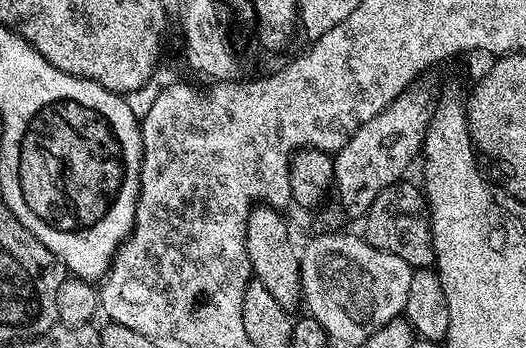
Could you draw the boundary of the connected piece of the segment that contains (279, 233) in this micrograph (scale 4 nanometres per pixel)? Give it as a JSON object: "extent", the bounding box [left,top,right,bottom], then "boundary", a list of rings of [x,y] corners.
{"extent":[245,206,303,310],"boundary":[[[256,206],[251,209],[245,230],[245,250],[251,260],[251,271],[256,279],[268,287],[269,294],[288,310],[300,307],[303,299],[301,282],[300,249],[291,241],[291,228],[287,225],[284,213],[270,206]]]}

